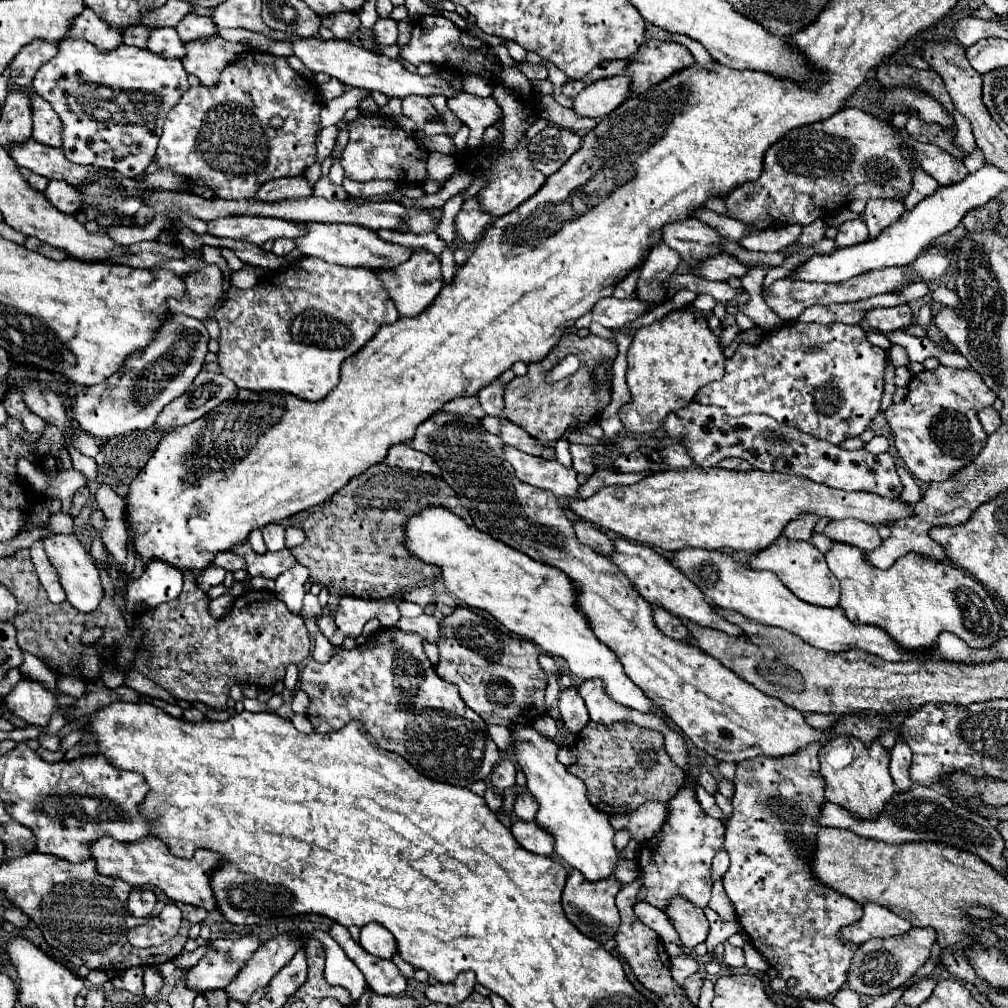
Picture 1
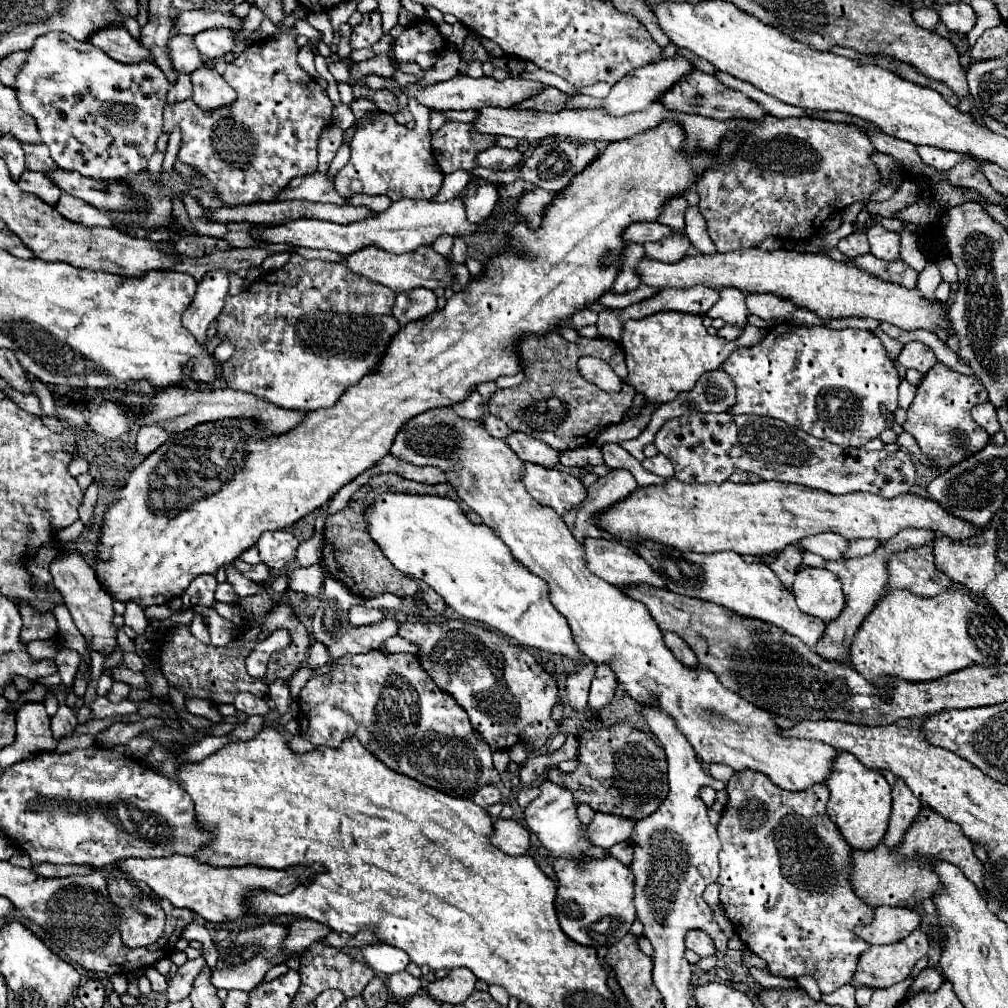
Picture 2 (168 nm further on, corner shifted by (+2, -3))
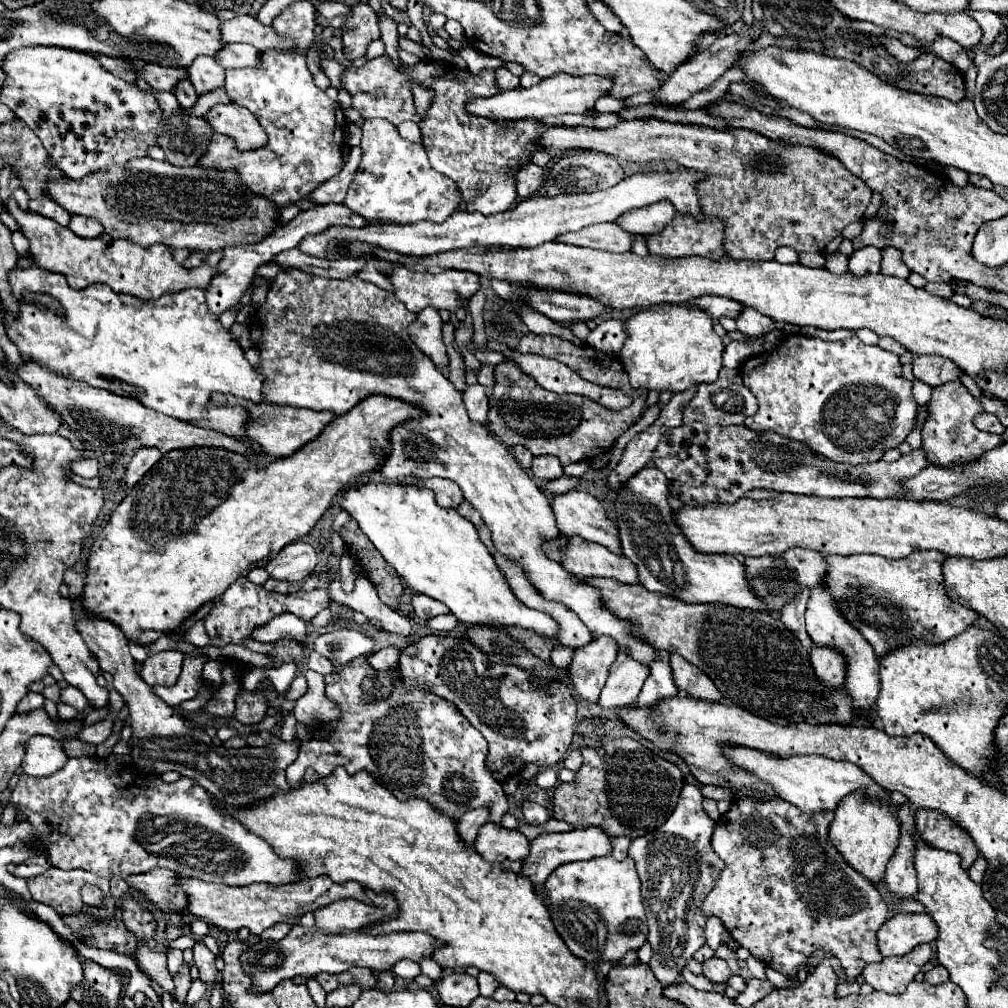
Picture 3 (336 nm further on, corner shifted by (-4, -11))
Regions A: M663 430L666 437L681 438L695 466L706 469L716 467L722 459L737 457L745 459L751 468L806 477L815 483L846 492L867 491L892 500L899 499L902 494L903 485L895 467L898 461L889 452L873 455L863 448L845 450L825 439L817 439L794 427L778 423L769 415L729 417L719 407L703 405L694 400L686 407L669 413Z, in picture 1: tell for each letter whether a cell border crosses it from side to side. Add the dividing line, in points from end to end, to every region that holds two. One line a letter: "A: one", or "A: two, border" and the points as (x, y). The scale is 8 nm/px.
A: one

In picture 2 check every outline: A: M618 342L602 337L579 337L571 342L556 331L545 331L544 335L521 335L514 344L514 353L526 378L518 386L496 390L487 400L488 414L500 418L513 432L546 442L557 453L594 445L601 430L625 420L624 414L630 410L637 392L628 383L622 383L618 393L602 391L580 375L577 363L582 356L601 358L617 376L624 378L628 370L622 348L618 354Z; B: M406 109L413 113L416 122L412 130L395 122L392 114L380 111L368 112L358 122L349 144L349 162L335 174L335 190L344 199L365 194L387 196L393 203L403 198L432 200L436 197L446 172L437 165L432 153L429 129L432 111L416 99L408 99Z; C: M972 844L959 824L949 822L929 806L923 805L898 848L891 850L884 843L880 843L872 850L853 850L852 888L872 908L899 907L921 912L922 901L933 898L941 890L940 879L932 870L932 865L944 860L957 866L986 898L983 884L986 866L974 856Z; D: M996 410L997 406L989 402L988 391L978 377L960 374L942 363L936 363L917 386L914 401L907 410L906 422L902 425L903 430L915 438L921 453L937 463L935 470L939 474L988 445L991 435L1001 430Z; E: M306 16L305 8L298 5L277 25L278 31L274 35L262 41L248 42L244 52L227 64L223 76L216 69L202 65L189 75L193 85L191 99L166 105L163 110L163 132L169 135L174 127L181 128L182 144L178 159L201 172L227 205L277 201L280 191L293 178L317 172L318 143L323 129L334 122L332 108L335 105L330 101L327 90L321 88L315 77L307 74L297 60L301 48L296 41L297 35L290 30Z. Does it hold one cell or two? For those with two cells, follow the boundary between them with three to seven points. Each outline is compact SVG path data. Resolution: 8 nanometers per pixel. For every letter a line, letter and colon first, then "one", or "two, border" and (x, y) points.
A: one
B: one
C: one
D: two, border (988, 401), (977, 403), (970, 410), (970, 415), (990, 435)
E: two, border (223, 76), (236, 94), (236, 99), (232, 103), (224, 108), (206, 111), (191, 98)

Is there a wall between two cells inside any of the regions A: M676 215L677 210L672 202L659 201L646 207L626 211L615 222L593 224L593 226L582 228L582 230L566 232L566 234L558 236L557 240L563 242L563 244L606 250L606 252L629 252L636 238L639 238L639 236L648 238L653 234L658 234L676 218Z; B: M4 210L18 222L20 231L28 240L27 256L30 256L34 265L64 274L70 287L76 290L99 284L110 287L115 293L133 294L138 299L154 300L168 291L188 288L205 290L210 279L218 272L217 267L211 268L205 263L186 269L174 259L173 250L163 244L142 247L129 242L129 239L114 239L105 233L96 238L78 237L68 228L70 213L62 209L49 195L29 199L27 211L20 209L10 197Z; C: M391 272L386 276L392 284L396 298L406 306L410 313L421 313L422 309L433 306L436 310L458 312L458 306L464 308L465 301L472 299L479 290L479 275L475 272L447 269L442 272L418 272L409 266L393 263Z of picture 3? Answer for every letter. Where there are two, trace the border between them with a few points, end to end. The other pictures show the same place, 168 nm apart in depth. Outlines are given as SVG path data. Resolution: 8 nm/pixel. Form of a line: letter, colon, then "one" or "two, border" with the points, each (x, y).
A: two, border (615, 222), (621, 227), (640, 235)
B: two, border (29, 209), (42, 216), (51, 217), (60, 225), (67, 227)
C: one

